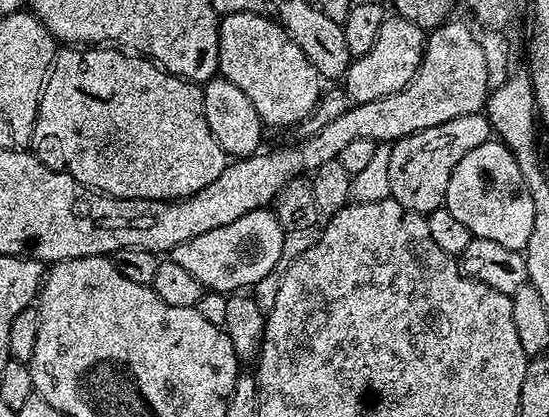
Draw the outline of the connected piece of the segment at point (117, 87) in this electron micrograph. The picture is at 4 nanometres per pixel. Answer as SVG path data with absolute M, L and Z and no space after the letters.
M90 44L85 48L62 48L55 53L54 65L50 68L46 85L42 87L42 99L38 105L38 119L34 122L34 138L38 140L40 140L40 138L51 138L51 140L58 145L59 152L62 153L62 162L66 165L63 166L65 173L71 174L80 184L89 186L92 190L110 194L113 198L164 198L167 200L181 200L192 196L196 192L200 192L200 188L208 188L208 184L212 184L212 180L216 180L216 176L220 176L220 172L224 172L224 168L228 164L228 156L222 151L220 144L216 144L216 140L208 128L208 120L204 116L204 108L202 107L202 86L188 82L185 78L178 78L175 74L170 74L149 57L139 56L137 53L127 52L125 49L115 48L109 44Z

